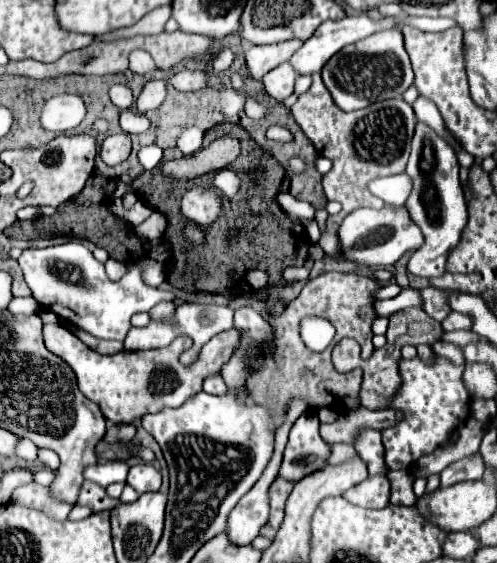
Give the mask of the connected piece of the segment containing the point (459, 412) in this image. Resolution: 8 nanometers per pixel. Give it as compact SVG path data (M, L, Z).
M435 356L435 364L427 366L419 358L401 360L401 388L391 400L393 408L405 412L405 420L397 426L383 430L383 446L385 446L385 466L389 470L409 470L421 456L431 454L439 448L445 438L457 430L469 414L471 396L463 384L463 366L453 366L439 356Z

